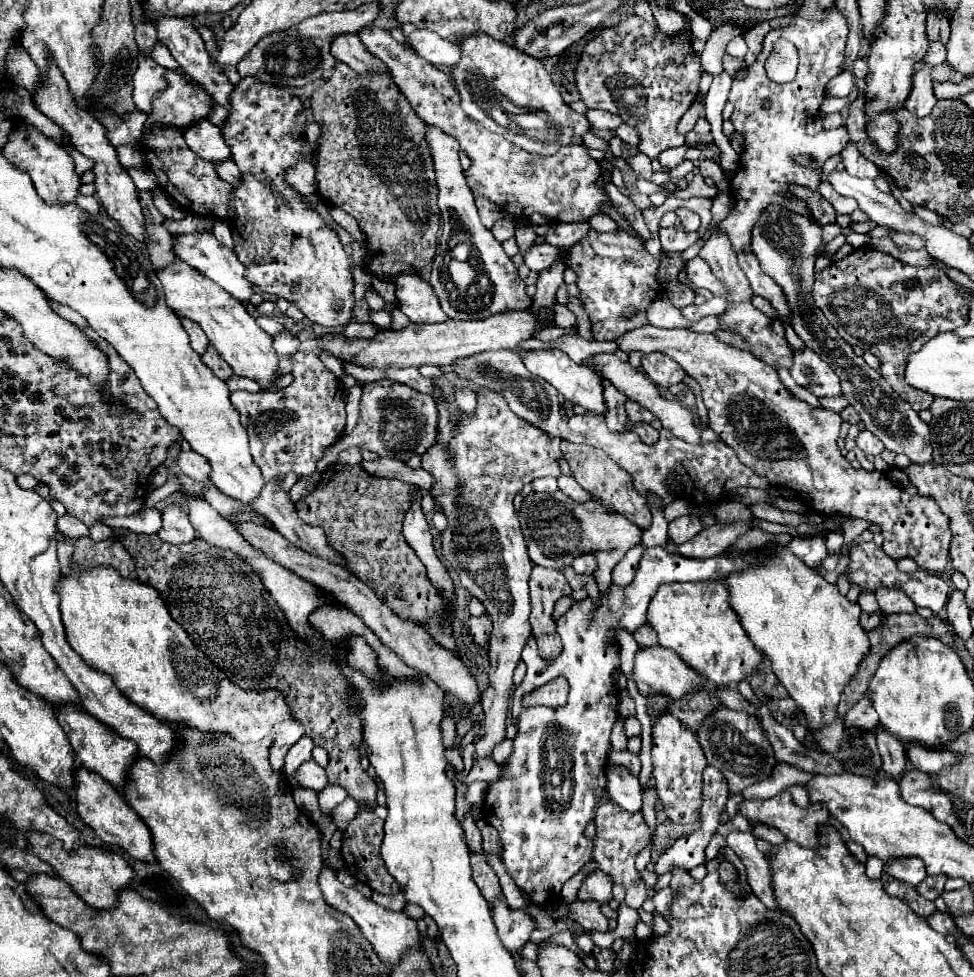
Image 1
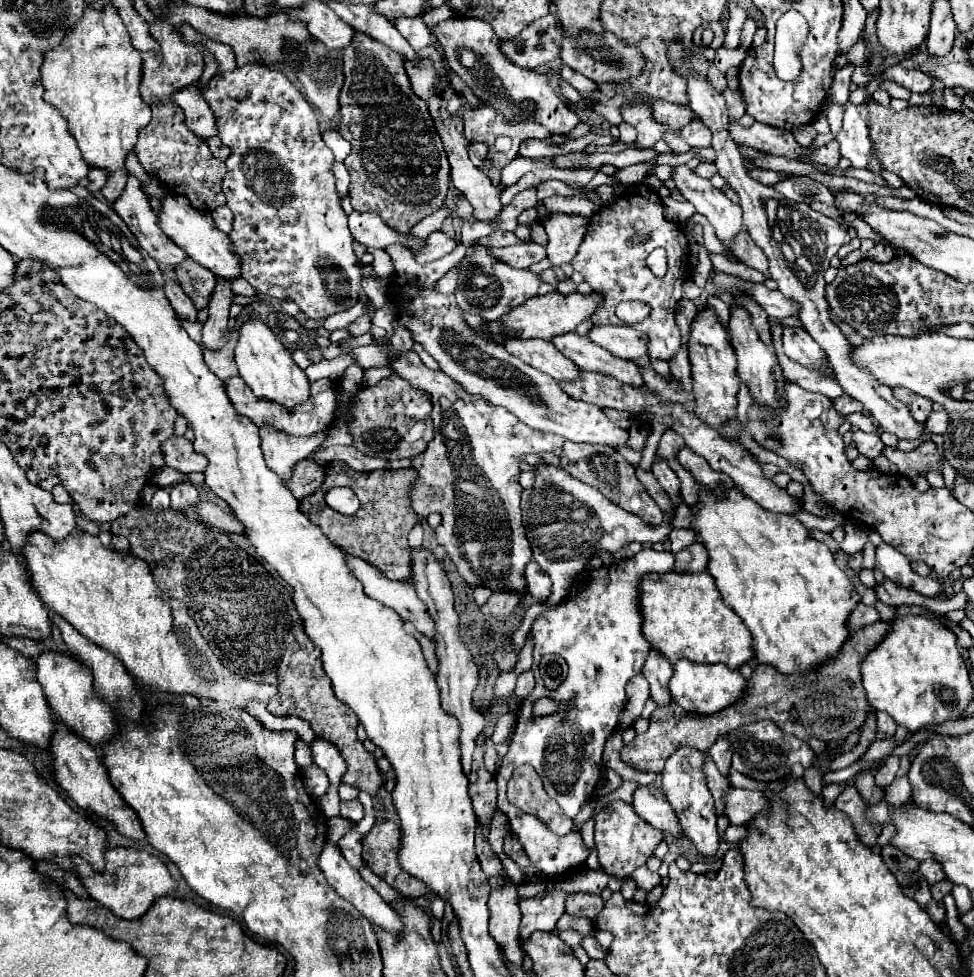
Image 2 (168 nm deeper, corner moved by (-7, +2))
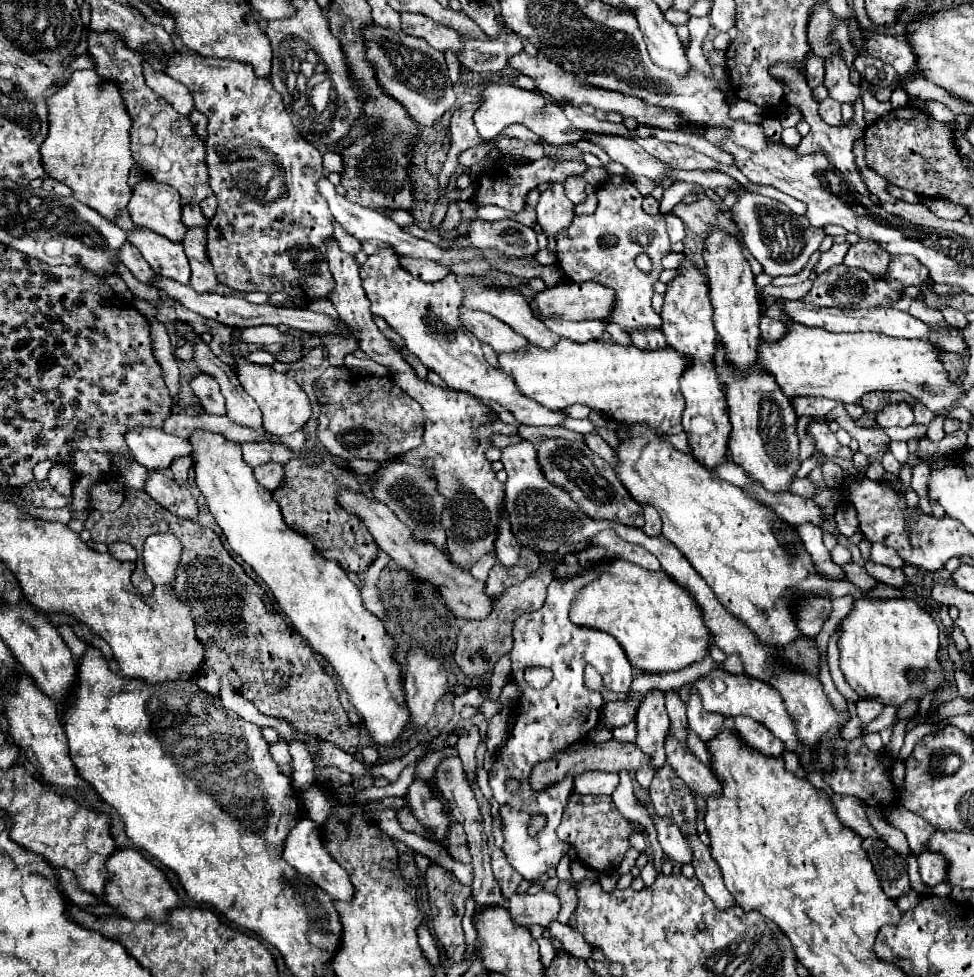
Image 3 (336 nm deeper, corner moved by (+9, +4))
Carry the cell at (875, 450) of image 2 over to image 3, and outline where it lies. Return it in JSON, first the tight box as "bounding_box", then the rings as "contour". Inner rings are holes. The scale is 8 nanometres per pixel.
{"bounding_box":[808,421,854,459],"contour":[[[812,421],[808,425],[808,433],[814,437],[814,449],[816,449],[816,453],[822,453],[826,457],[844,457],[844,459],[850,459],[854,455],[854,451],[850,451],[848,447],[842,447],[838,443],[836,435],[828,429],[826,423]]]}

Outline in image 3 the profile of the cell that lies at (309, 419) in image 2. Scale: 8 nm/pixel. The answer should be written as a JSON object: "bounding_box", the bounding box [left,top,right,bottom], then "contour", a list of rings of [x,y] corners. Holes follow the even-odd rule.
{"bounding_box":[190,373,224,415],"contour":[[[196,373],[190,381],[190,387],[206,413],[224,415],[224,397],[222,397],[214,377],[208,377],[206,373]]]}

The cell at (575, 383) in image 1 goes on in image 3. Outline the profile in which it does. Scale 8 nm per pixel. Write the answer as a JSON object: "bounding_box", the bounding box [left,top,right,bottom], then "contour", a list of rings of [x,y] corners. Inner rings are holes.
{"bounding_box":[460,307,528,353],"contour":[[[460,307],[460,323],[470,333],[474,333],[482,343],[490,345],[498,353],[516,351],[518,347],[524,347],[528,343],[524,337],[514,333],[504,321],[500,321],[484,311]]]}

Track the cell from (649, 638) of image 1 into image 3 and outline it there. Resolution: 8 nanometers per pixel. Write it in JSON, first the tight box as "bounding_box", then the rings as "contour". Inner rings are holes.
{"bounding_box":[636,691,670,771],"contour":[[[650,691],[646,693],[638,715],[636,715],[636,745],[650,757],[650,765],[658,771],[664,765],[664,737],[670,729],[670,719],[664,707],[664,693]]]}

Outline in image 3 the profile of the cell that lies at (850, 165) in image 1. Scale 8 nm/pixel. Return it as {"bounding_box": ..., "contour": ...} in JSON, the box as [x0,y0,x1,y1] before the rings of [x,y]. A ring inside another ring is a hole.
{"bounding_box":[818,97,840,125],"contour":[[[830,97],[822,99],[818,103],[818,113],[822,117],[822,121],[826,121],[828,125],[840,125],[840,103],[838,101],[832,101]]]}

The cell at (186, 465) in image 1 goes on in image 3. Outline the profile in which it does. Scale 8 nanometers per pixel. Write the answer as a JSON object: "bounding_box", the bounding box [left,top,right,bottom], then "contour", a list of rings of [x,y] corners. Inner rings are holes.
{"bounding_box":[124,427,192,469],"contour":[[[156,427],[130,429],[124,437],[132,457],[146,469],[168,469],[174,457],[192,453],[188,439],[168,435]]]}

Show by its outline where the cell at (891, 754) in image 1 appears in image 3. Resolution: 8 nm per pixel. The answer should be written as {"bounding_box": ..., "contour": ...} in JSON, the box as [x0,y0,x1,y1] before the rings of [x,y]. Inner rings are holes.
{"bounding_box":[856,699,884,725],"contour":[[[858,699],[858,701],[856,701],[856,709],[858,709],[860,721],[862,721],[864,725],[868,725],[870,721],[874,721],[874,719],[882,713],[884,705],[880,705],[878,701],[872,701],[872,699]]]}

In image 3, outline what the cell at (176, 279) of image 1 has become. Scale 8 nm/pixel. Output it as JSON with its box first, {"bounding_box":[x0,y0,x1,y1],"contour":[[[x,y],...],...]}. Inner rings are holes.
{"bounding_box":[236,357,312,435],"contour":[[[238,357],[236,361],[238,361],[238,381],[242,389],[260,407],[264,429],[270,435],[290,435],[294,431],[304,429],[304,425],[312,417],[312,405],[308,395],[300,389],[300,385],[286,373],[276,373],[270,365],[254,365],[244,357]]]}

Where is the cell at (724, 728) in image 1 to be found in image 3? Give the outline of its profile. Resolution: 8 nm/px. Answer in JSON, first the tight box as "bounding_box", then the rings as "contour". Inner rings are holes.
{"bounding_box":[734,717,784,757],"contour":[[[736,717],[734,729],[752,749],[756,749],[764,755],[780,757],[780,751],[784,751],[782,741],[776,739],[764,725],[760,725],[758,721],[752,721],[750,717]]]}

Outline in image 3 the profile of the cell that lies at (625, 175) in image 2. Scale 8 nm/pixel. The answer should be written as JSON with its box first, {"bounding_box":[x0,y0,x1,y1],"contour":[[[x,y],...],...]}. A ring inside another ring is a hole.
{"bounding_box":[472,157,588,213],"contour":[[[542,157],[530,163],[510,163],[510,161],[494,161],[476,177],[476,193],[472,199],[474,207],[482,205],[498,205],[510,209],[514,213],[522,211],[526,205],[526,193],[540,183],[560,181],[564,183],[568,175],[582,175],[588,167],[582,161],[552,161],[550,157]]]}

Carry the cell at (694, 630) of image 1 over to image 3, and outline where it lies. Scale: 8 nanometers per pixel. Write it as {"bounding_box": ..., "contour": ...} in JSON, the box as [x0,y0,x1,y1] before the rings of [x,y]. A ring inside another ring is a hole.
{"bounding_box":[570,559,712,673],"contour":[[[614,559],[598,579],[576,591],[570,607],[570,621],[616,637],[630,665],[642,673],[668,673],[698,663],[708,655],[708,647],[712,643],[712,637],[702,623],[700,607],[686,589],[680,589],[680,585],[674,583],[664,571],[646,571],[620,559]]]}

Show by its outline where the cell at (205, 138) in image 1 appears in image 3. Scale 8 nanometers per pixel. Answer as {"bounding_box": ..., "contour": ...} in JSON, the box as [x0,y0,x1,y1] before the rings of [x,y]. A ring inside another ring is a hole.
{"bounding_box":[144,61,194,115],"contour":[[[144,61],[144,77],[148,81],[148,87],[154,89],[166,101],[170,101],[170,105],[178,113],[184,113],[184,115],[190,113],[190,109],[194,107],[194,101],[192,101],[190,89],[184,83],[168,77],[162,71],[154,71],[154,67],[148,61]]]}

